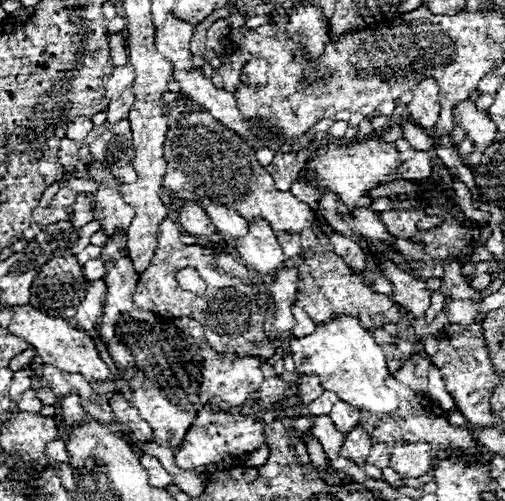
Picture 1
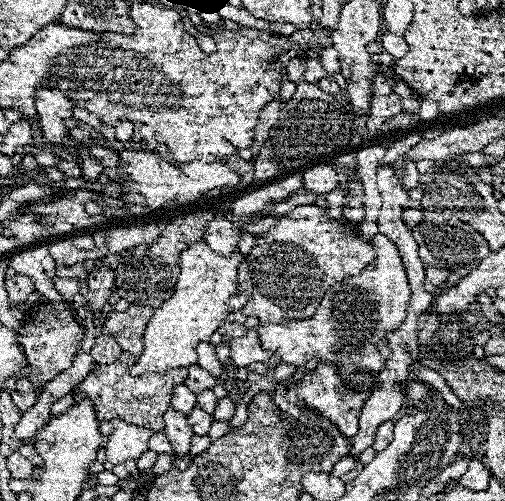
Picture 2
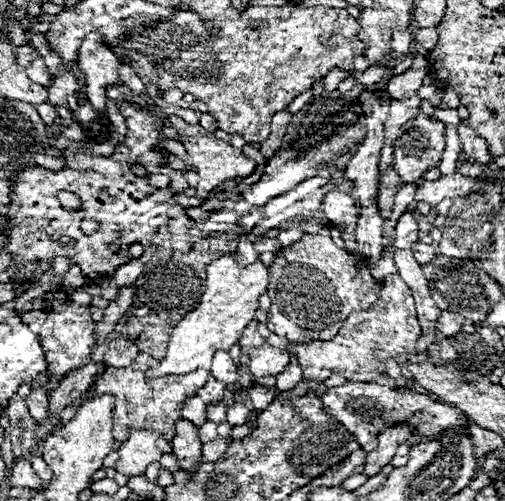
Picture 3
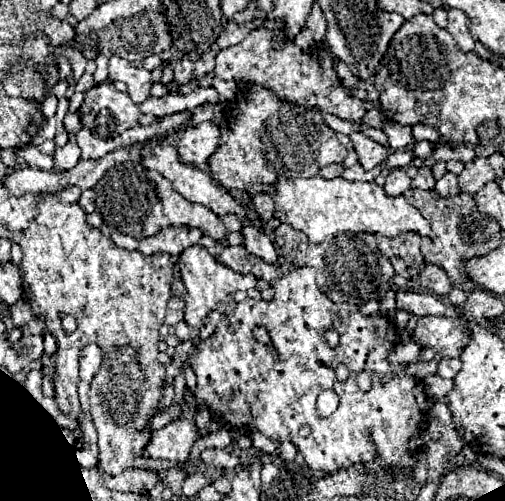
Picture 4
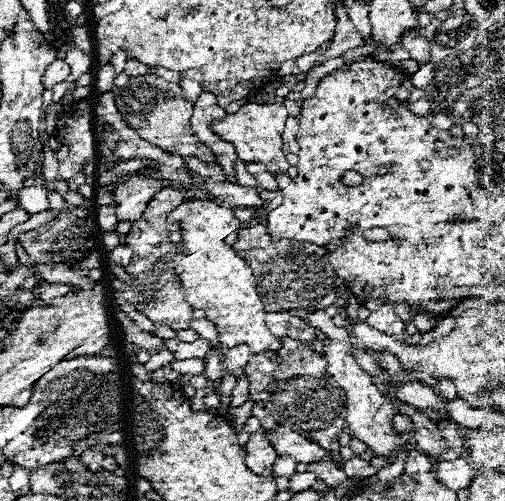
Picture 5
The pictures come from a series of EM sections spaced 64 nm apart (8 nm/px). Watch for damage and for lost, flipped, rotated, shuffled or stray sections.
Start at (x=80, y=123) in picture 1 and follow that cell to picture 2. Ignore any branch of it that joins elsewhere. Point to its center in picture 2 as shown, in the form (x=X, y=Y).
(x=429, y=110)

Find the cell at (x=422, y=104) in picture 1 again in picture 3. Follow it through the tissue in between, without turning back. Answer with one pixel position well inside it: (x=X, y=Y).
(x=99, y=63)

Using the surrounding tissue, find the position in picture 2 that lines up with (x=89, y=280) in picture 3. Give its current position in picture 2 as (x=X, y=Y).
(x=64, y=279)

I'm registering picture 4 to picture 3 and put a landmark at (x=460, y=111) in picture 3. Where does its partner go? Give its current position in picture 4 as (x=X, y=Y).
(x=59, y=96)

